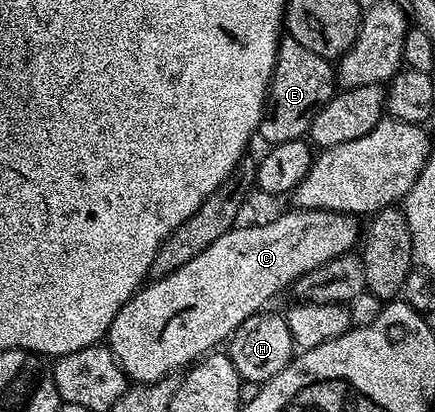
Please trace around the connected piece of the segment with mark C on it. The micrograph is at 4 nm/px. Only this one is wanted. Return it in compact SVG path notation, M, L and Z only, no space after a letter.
M290 208L287 214L259 226L235 225L220 240L208 244L200 256L188 260L184 268L147 281L138 289L112 320L109 350L131 383L171 377L221 347L218 345L248 316L269 307L270 298L281 290L289 291L297 278L336 256L351 253L360 242L358 222L357 217L331 210Z

